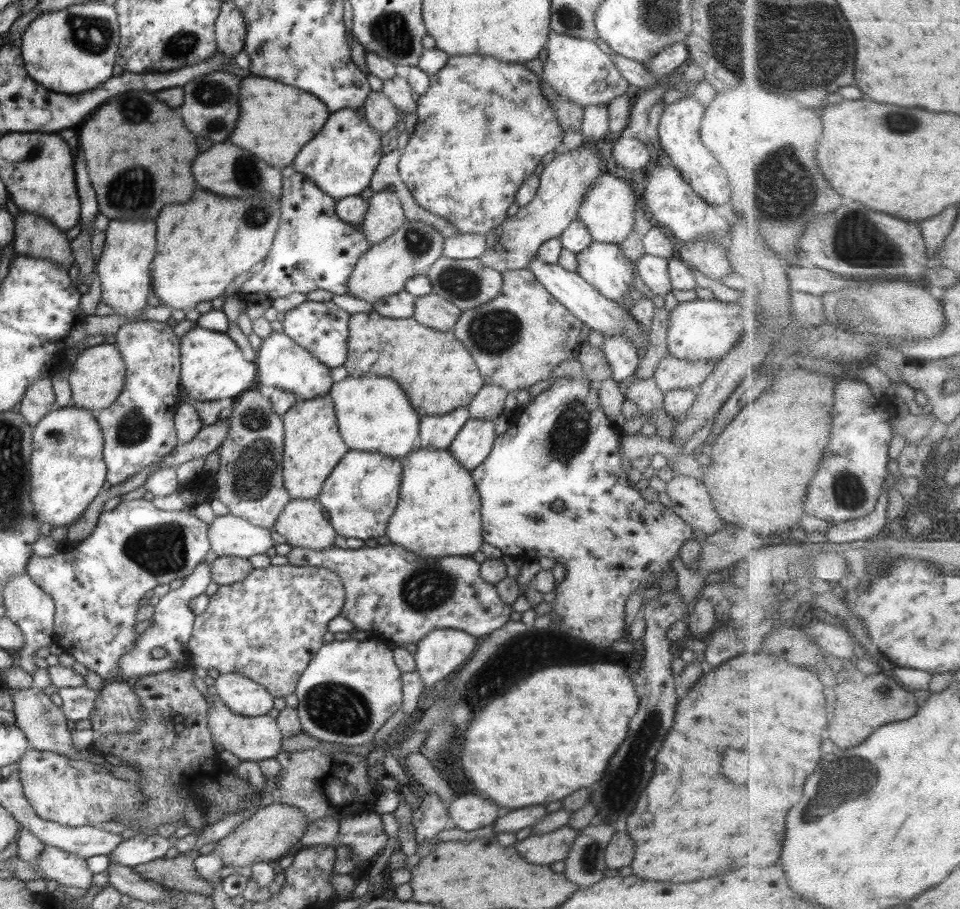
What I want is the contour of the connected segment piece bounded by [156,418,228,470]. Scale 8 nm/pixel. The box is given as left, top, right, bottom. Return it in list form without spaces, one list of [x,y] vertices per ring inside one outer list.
[[[228,418],[220,419],[211,425],[203,425],[200,432],[186,444],[177,446],[162,458],[162,462],[156,466],[156,470],[162,467],[177,467],[188,460],[200,458],[214,452],[220,448],[224,438],[228,434]]]

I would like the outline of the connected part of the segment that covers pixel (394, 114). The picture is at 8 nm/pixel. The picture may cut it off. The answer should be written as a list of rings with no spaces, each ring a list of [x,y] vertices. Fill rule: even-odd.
[[[370,90],[366,99],[364,116],[367,124],[380,135],[390,133],[398,123],[398,110],[381,91]]]

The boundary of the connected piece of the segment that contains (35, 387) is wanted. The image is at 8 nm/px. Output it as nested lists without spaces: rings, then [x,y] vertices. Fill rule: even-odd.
[[[48,377],[31,382],[20,401],[19,413],[32,426],[38,424],[48,412],[58,408],[50,379]]]

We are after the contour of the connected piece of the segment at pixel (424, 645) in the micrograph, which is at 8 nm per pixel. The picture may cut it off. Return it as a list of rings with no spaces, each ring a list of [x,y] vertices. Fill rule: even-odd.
[[[436,629],[416,645],[415,663],[425,686],[434,686],[458,670],[478,647],[478,638],[464,630]]]

